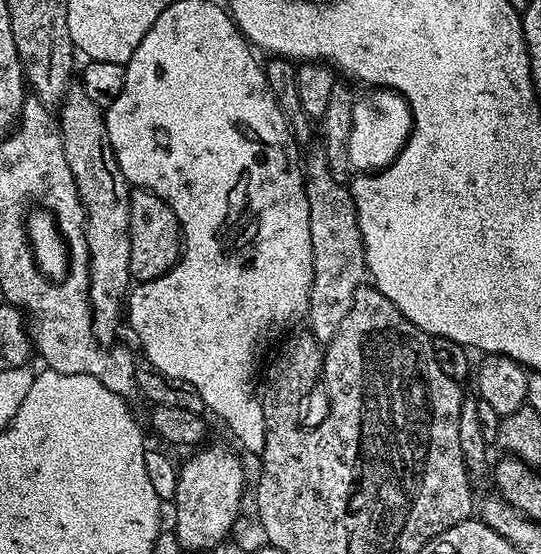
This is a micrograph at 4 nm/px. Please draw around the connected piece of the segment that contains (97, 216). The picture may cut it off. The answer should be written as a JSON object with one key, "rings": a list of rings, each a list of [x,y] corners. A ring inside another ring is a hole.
{"rings":[[[72,87],[68,90],[58,109],[58,124],[62,135],[62,147],[66,147],[66,163],[70,163],[70,171],[74,175],[74,183],[78,187],[78,195],[82,199],[82,207],[86,211],[86,245],[90,259],[90,287],[88,298],[92,304],[92,330],[102,343],[117,340],[116,332],[126,317],[126,302],[130,292],[132,272],[130,271],[130,195],[132,189],[128,180],[118,167],[118,159],[110,147],[108,128],[104,122],[106,113],[91,99],[86,99],[83,89]]]}

